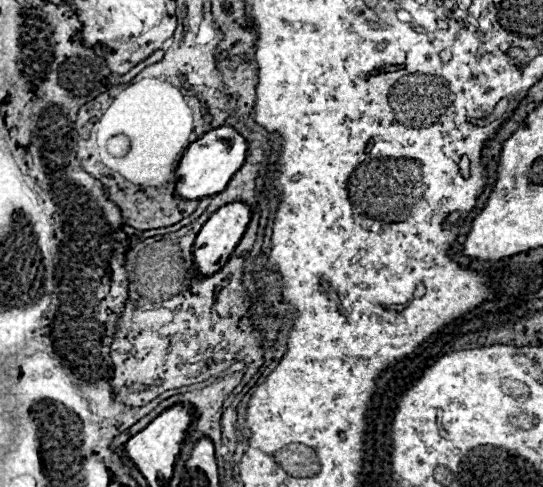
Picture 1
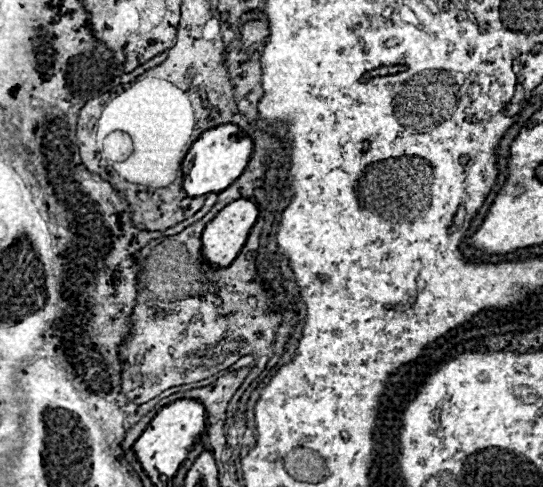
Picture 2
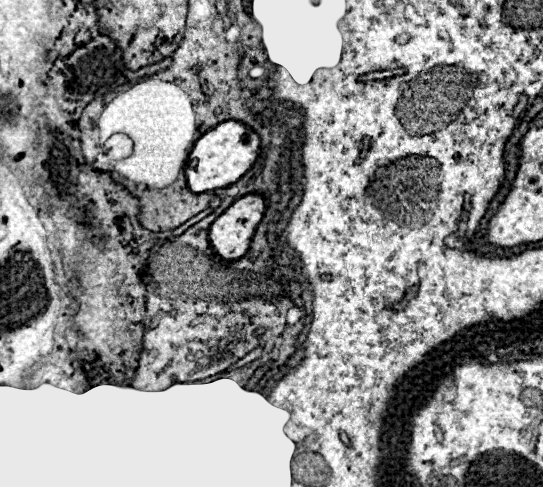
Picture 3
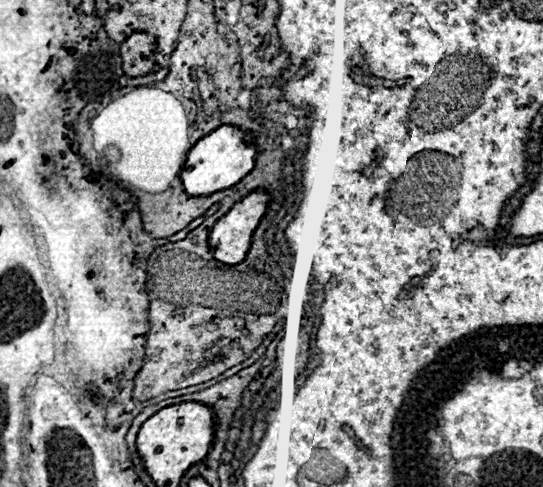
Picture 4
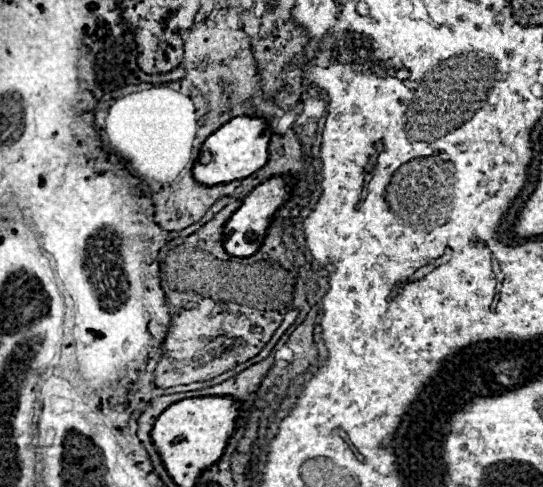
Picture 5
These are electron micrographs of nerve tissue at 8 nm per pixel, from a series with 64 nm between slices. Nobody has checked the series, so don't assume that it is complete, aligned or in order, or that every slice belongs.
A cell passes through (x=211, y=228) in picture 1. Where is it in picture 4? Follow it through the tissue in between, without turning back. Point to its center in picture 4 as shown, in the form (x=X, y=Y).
(x=231, y=238)

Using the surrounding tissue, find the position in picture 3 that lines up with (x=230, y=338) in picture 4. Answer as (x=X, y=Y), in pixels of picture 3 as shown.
(x=237, y=332)

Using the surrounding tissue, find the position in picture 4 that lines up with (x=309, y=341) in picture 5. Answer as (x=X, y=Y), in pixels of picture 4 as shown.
(x=312, y=348)

